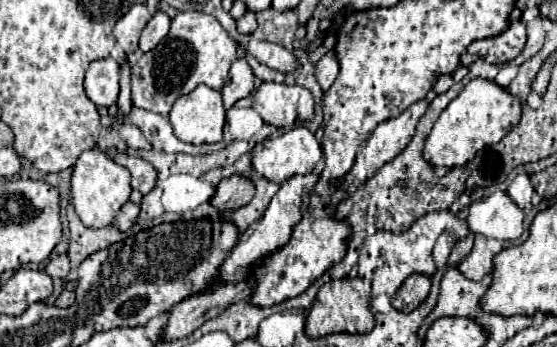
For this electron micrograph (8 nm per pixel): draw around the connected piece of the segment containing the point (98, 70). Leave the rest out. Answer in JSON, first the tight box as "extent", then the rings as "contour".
{"extent":[84,57,120,107],"contour":[[[112,57],[92,61],[86,79],[84,91],[94,105],[110,107],[118,99],[118,81],[120,81],[120,63]]]}

